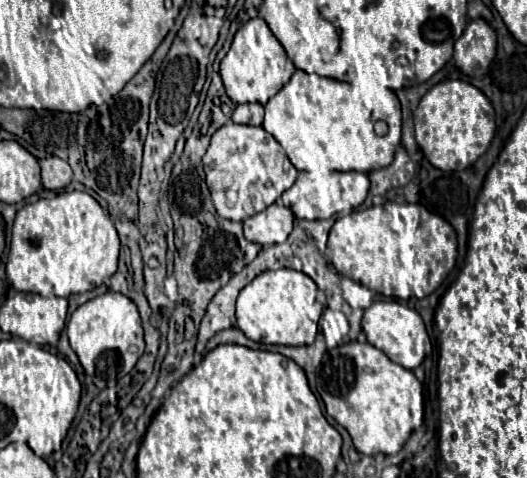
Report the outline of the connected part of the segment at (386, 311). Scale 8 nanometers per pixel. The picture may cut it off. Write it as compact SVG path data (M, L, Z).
M383 300L373 302L365 310L365 316L363 316L363 332L365 332L369 344L383 350L393 362L401 364L407 370L417 368L433 349L421 316L415 310L411 310L399 302L383 302Z

